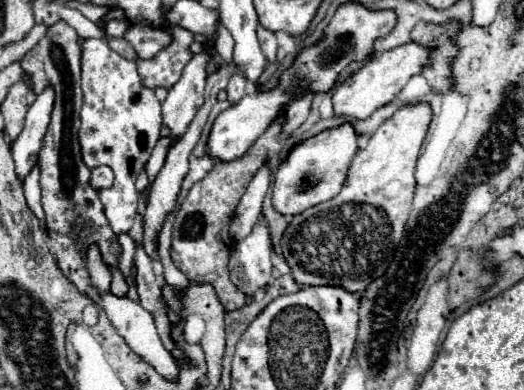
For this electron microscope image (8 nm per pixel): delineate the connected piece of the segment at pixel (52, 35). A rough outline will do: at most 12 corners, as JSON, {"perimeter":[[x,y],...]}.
{"perimeter":[[64,20],[20,60],[56,102],[40,150],[44,222],[58,268],[82,294],[84,250],[128,286],[120,246],[80,156],[80,46]]}

